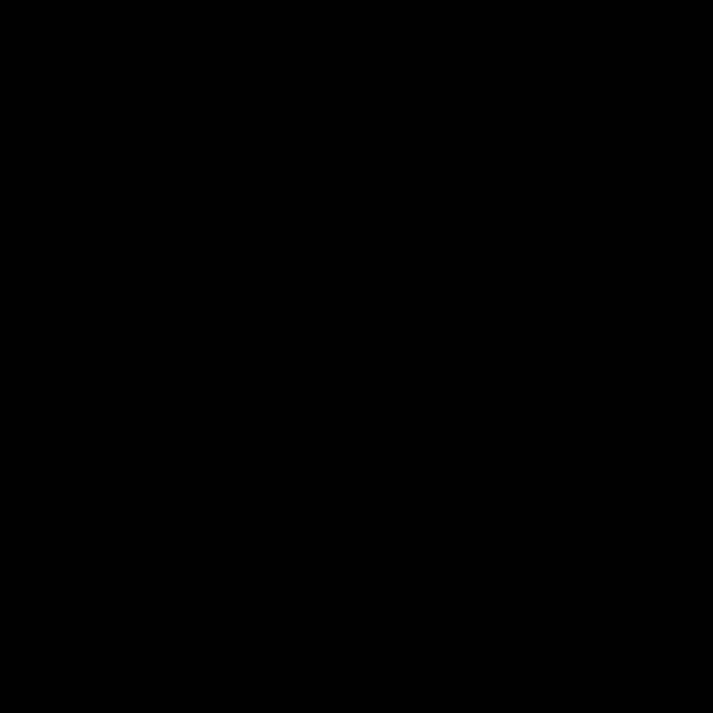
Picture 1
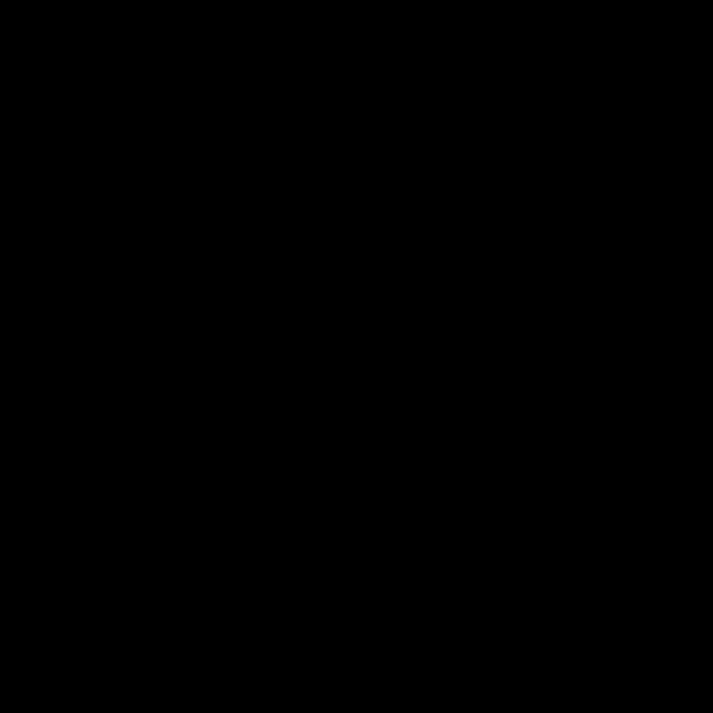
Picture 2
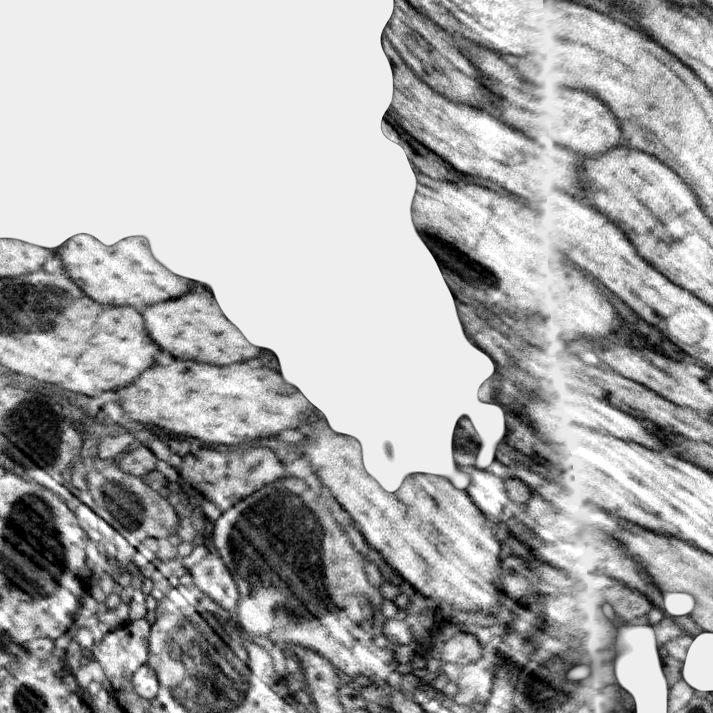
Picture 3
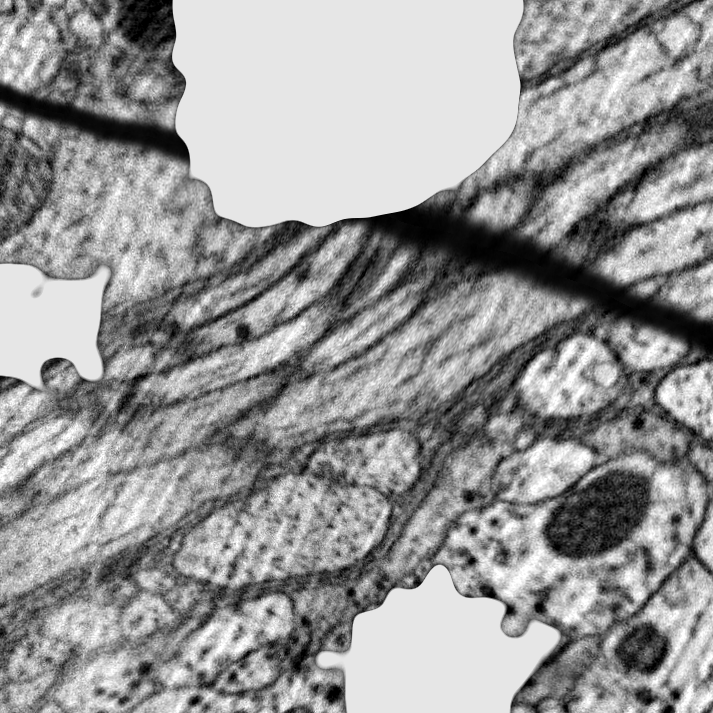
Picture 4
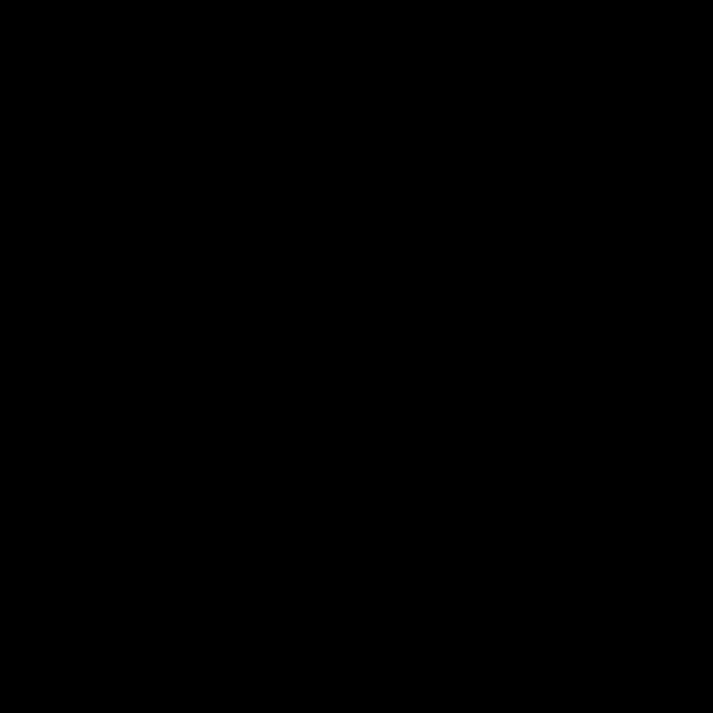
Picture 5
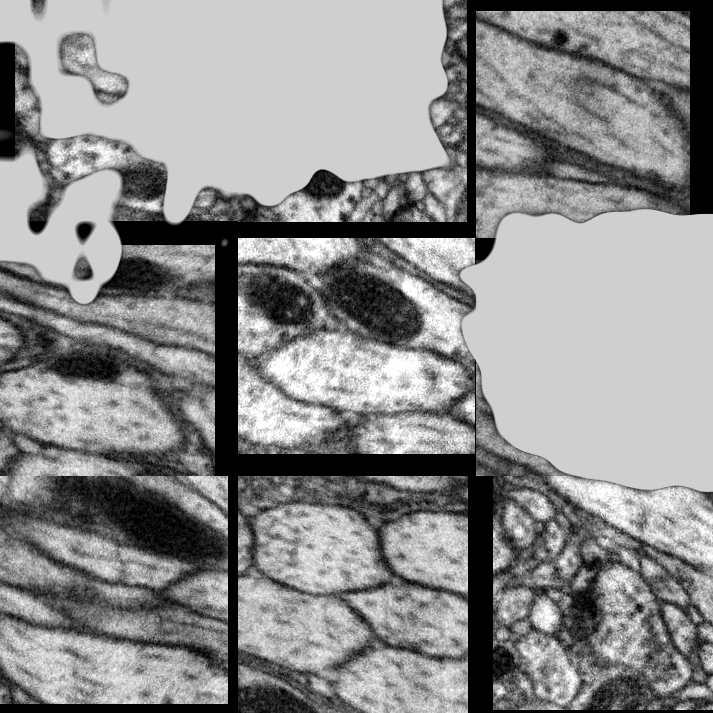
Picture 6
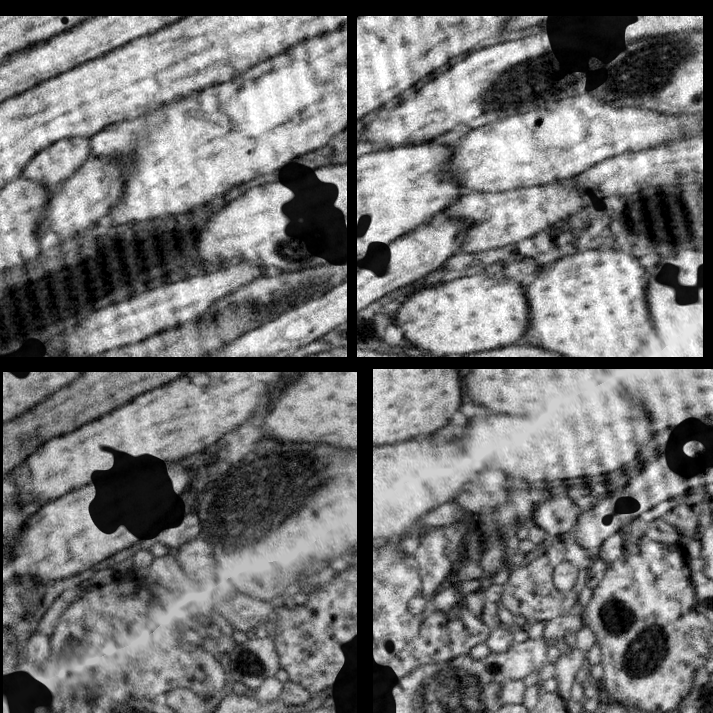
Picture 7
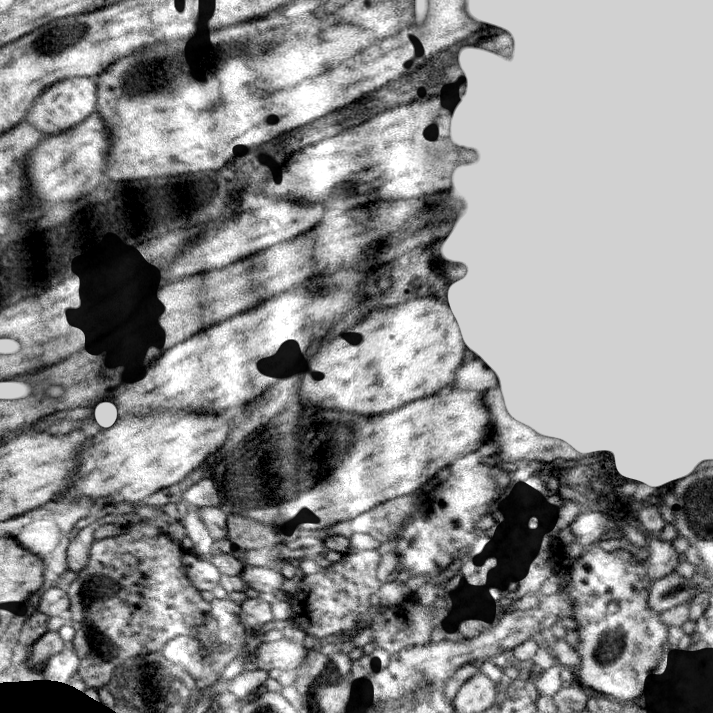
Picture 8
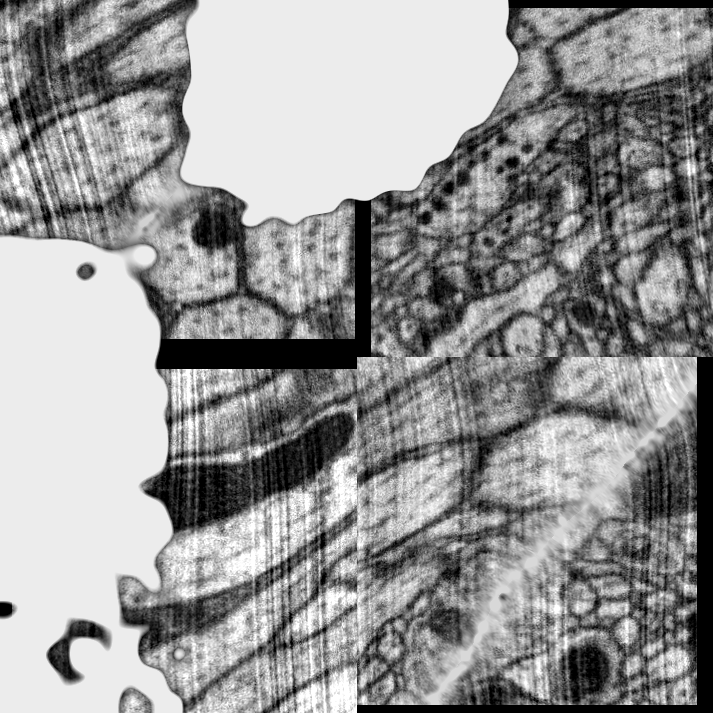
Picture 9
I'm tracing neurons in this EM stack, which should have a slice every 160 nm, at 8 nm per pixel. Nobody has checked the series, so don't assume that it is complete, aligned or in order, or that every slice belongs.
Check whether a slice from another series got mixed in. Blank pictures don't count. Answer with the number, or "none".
4

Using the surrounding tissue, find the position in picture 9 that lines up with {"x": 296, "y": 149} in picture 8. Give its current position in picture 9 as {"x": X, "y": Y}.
{"x": 325, "y": 556}

